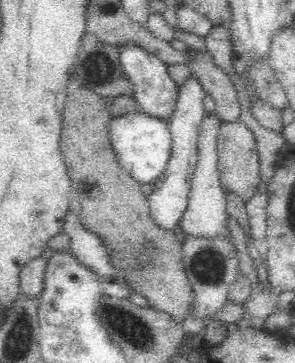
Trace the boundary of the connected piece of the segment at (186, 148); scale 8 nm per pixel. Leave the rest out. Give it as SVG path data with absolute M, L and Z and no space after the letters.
M190 48L182 53L185 58L185 65L189 69L189 74L177 85L179 94L177 103L178 109L174 111L174 117L172 117L172 121L168 124L171 133L170 157L164 166L164 171L162 171L151 184L153 186L152 193L146 196L150 217L159 228L170 232L172 235L174 235L173 231L178 227L186 211L189 195L191 194L191 183L193 182L199 150L197 144L198 127L201 125L203 116L205 115L202 100L207 94L202 85L203 81L199 78L199 75L191 69L196 57L199 55Z

